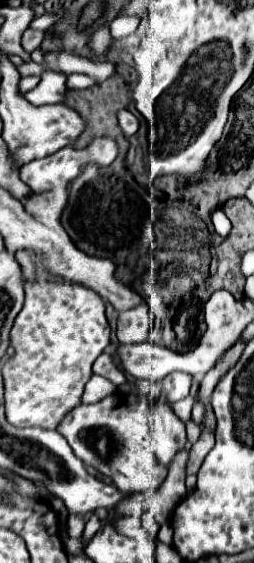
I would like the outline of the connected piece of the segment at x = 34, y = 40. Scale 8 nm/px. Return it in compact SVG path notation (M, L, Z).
M27 29L27 31L23 33L23 41L21 41L21 45L23 45L23 49L25 49L27 53L33 53L33 51L41 45L41 41L43 41L43 33L41 33L41 31Z

